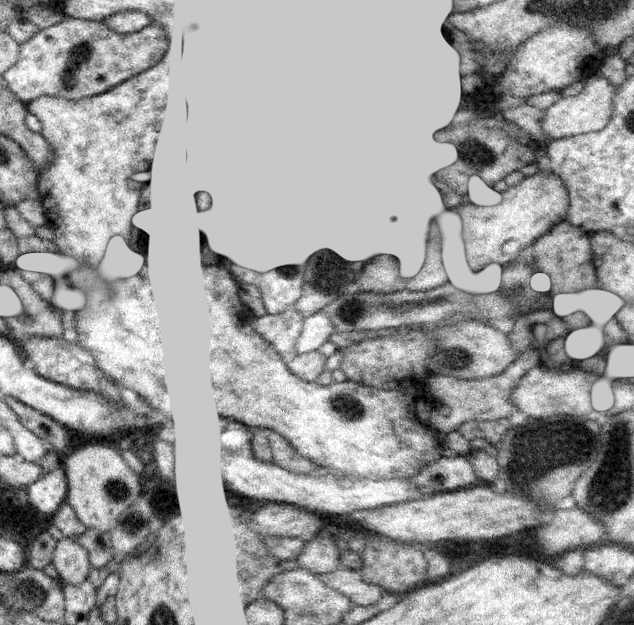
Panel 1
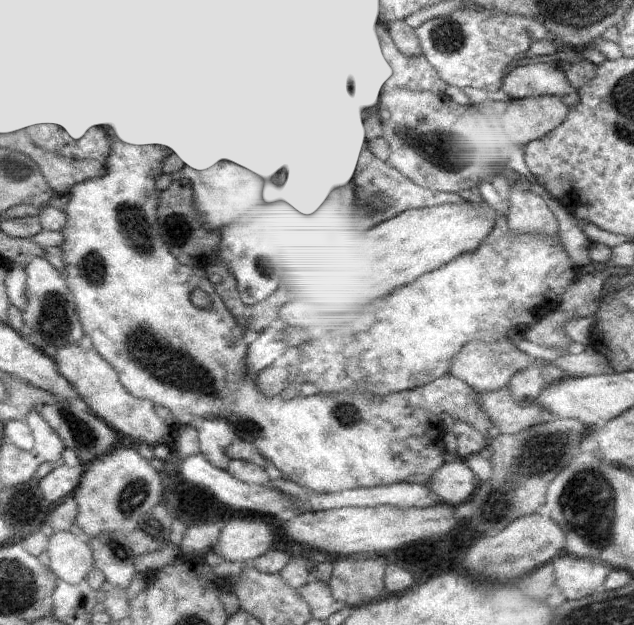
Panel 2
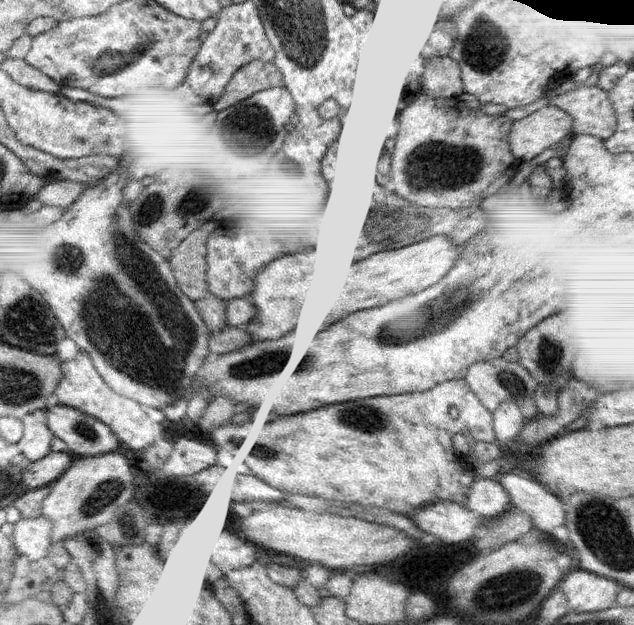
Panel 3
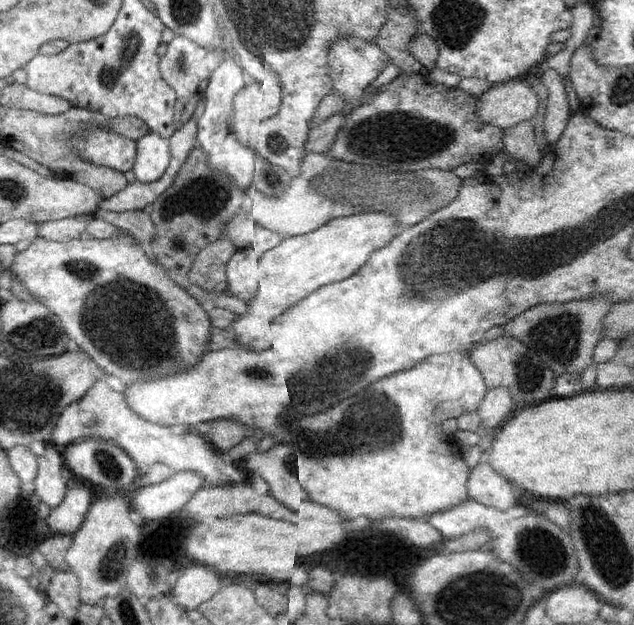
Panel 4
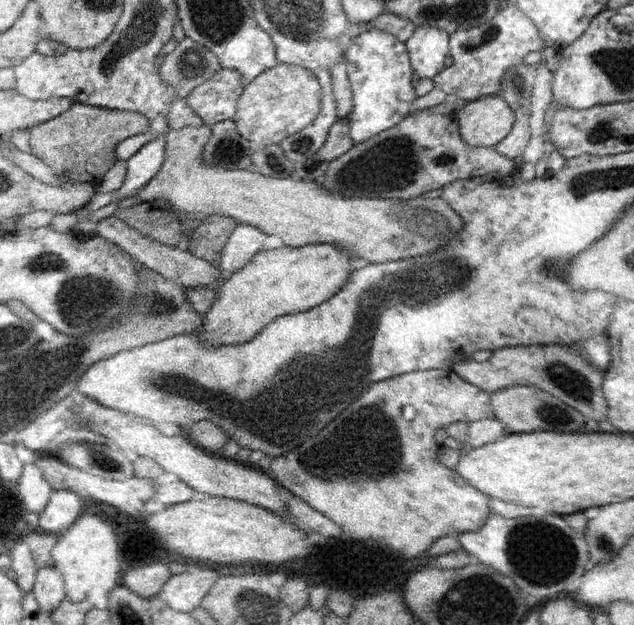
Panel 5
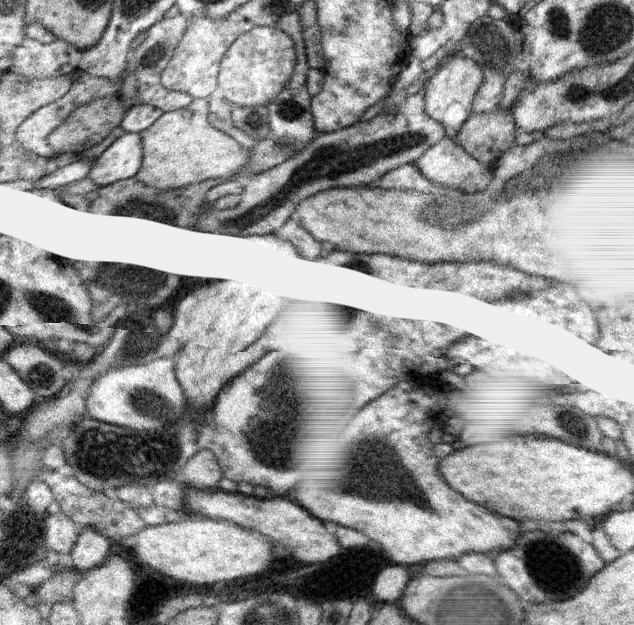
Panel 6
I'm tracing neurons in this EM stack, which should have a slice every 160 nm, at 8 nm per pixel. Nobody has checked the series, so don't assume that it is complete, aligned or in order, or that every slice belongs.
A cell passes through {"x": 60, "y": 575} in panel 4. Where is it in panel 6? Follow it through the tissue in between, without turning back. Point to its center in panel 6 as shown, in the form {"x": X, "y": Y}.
{"x": 64, "y": 623}

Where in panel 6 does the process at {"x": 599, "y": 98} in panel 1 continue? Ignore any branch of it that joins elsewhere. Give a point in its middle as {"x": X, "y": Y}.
{"x": 451, "y": 92}

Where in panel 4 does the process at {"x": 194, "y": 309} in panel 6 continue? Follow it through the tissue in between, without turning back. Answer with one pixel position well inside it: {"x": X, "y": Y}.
{"x": 300, "y": 264}

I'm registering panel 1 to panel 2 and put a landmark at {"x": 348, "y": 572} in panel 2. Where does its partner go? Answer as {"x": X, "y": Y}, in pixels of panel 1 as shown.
{"x": 386, "y": 568}

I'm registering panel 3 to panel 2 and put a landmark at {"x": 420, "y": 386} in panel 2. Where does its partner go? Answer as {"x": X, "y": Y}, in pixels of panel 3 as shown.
{"x": 431, "y": 390}

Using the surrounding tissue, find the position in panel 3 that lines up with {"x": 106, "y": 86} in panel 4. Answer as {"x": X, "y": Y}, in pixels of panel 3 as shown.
{"x": 106, "y": 70}

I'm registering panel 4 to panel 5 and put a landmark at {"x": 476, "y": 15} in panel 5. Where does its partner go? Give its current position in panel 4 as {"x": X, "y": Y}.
{"x": 463, "y": 0}

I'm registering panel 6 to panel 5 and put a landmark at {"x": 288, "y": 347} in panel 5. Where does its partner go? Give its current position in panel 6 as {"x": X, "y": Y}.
{"x": 283, "y": 366}

